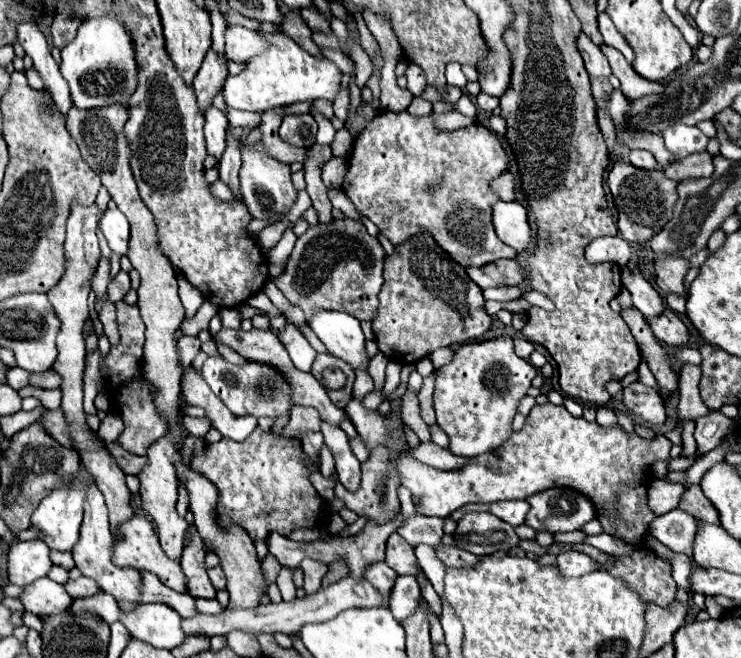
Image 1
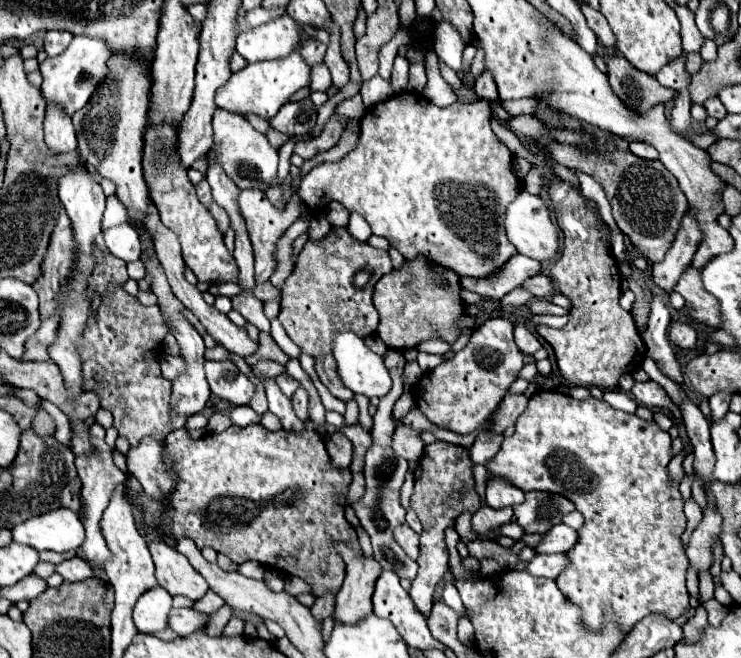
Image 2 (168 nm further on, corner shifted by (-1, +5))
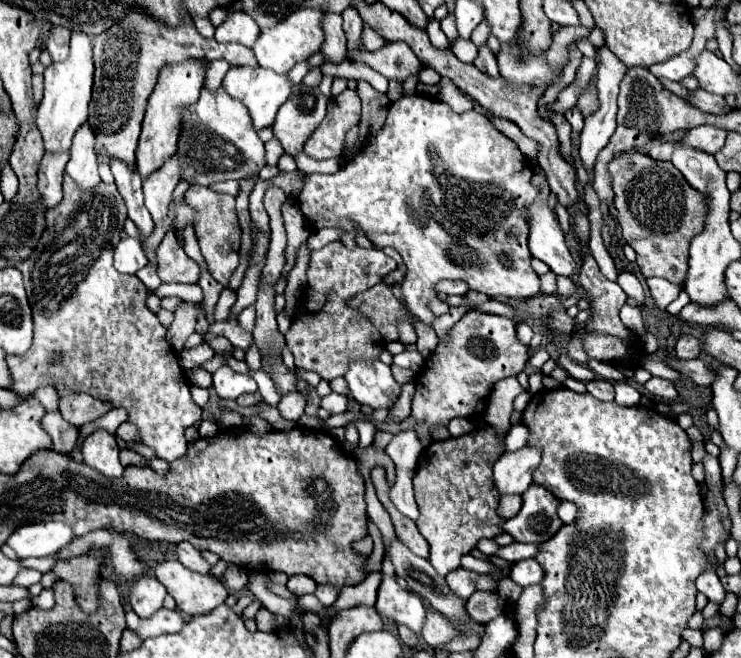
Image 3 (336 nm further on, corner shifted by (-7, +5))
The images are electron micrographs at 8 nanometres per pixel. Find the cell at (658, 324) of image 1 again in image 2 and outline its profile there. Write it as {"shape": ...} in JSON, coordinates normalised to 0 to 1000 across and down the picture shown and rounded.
{"shape":[[[922,489],[906,492],[903,517],[922,532],[938,532],[941,529],[941,505],[930,492],[922,492]]]}

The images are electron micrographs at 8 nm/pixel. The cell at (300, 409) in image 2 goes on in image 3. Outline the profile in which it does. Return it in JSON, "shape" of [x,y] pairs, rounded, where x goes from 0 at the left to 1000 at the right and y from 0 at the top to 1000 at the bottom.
{"shape":[[[390,596],[379,605],[374,620],[382,635],[401,641],[406,635],[406,629],[412,626],[412,602],[406,596]]]}

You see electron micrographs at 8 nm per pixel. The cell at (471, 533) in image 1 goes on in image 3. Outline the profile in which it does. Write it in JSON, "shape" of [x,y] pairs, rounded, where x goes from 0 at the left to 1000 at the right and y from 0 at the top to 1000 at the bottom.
{"shape":[[[679,754],[673,760],[673,772],[671,772],[671,781],[676,787],[692,787],[703,772],[703,754]]]}

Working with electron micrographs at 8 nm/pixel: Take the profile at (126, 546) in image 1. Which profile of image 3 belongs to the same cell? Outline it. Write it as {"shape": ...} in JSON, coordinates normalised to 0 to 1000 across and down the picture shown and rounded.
{"shape":[[[239,848],[209,860],[209,878],[223,888],[225,900],[236,909],[239,924],[255,936],[285,930],[309,906],[301,888],[285,881],[282,875],[258,869]]]}

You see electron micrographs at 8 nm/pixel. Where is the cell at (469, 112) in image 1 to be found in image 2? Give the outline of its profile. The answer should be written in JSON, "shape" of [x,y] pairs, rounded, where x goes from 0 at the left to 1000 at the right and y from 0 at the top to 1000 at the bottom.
{"shape":[[[592,90],[592,109],[595,109],[595,116],[598,116],[609,131],[611,131],[614,140],[622,137],[622,131],[625,131],[625,128],[622,128],[622,119],[617,116],[614,106],[609,106],[609,103],[606,103],[606,100],[603,100],[603,97],[601,97],[595,90]]]}

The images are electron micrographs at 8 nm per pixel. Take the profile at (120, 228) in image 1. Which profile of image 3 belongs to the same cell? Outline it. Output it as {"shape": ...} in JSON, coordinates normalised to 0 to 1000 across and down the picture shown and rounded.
{"shape":[[[166,362],[155,377],[155,407],[163,416],[182,416],[198,401],[196,383],[185,362]]]}

